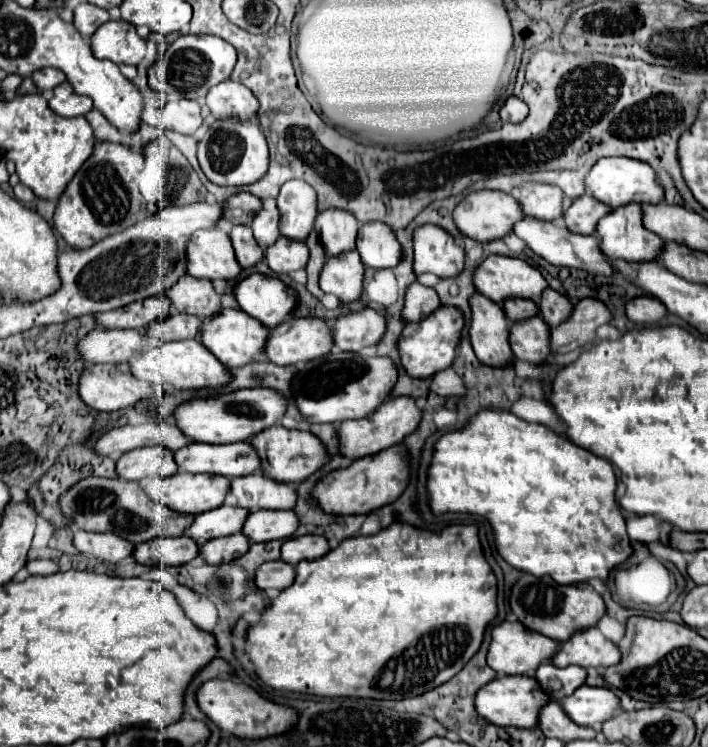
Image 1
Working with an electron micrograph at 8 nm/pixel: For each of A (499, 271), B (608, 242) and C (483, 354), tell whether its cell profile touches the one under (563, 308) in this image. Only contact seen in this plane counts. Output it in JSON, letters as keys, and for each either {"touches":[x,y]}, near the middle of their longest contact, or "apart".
{"A":{"touches":[541,293]},"B":"apart","C":"apart"}

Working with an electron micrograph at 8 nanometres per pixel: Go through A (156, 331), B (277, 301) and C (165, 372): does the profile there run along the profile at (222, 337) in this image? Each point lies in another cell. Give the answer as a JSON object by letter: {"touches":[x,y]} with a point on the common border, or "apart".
{"A":{"touches":[199,328]},"B":{"touches":[253,317]},"C":{"touches":[211,352]}}

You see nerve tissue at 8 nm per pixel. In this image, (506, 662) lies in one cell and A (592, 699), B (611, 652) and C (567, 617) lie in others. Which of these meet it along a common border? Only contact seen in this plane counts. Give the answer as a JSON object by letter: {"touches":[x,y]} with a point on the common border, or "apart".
{"A":"apart","B":{"touches":[554,652]},"C":{"touches":[537,632]}}

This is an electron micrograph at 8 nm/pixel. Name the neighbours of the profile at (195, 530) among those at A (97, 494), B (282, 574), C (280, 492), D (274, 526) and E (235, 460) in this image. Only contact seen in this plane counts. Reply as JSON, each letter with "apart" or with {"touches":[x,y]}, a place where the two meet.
{"A":{"touches":[189,525]},"B":"apart","C":{"touches":[237,506]},"D":{"touches":[243,521]},"E":"apart"}

